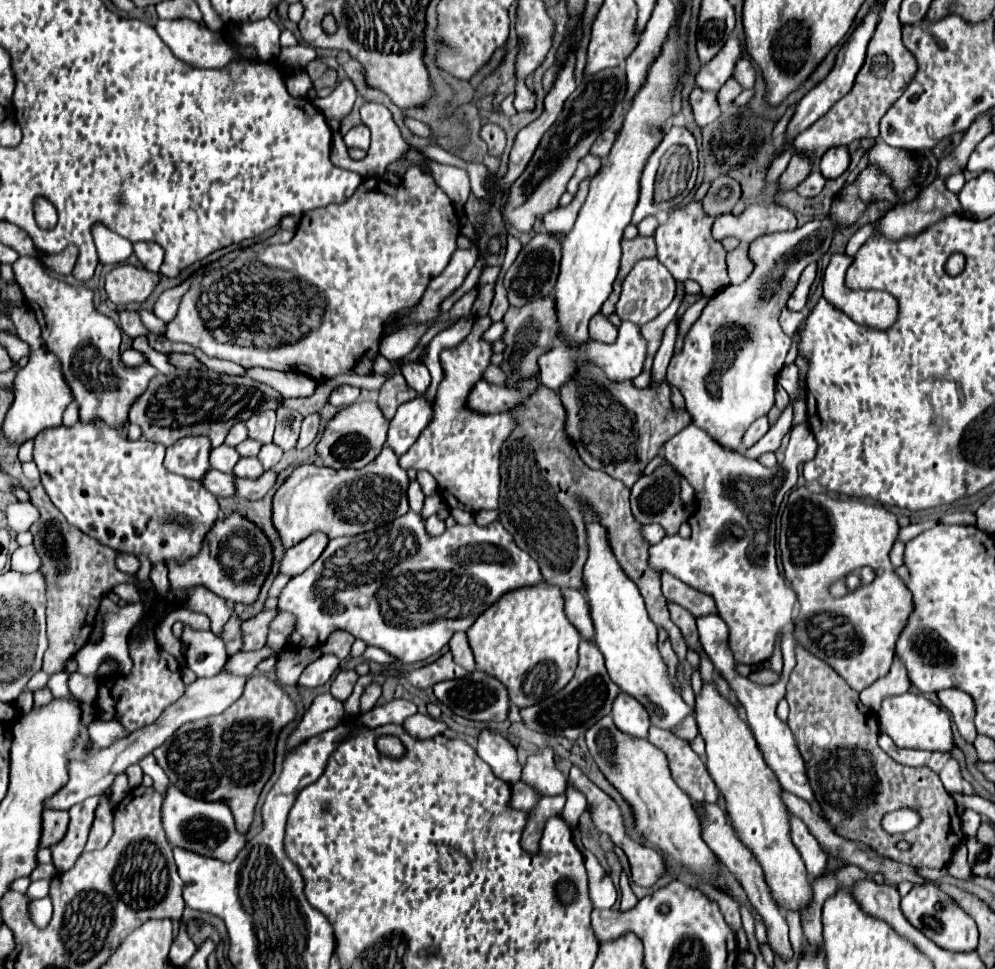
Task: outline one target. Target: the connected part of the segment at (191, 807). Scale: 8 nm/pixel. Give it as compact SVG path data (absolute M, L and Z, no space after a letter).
M172 784L168 786L164 794L162 804L162 826L166 830L166 838L172 846L196 852L200 856L216 858L222 862L232 862L236 854L244 848L244 836L232 828L232 812L222 802L204 802L194 800L186 794L182 794Z

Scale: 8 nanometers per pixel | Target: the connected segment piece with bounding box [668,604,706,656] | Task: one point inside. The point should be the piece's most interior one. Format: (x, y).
(682, 618)

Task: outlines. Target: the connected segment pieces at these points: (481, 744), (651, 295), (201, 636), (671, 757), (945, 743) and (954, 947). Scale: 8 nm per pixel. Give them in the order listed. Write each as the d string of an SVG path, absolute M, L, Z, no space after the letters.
M484 730L484 732L480 734L476 752L478 752L478 756L494 770L494 774L496 774L500 780L504 780L504 782L508 782L508 784L516 784L516 782L520 780L522 764L520 764L518 758L516 758L514 746L512 746L506 738Z
M646 258L634 264L626 280L622 282L622 294L616 304L616 314L622 322L632 322L636 326L644 326L650 320L654 320L662 310L668 308L676 292L674 278L670 272L666 272L666 266L658 258Z
M184 626L180 642L182 656L196 676L216 676L228 660L222 640L216 638L212 632Z
M656 726L650 728L648 740L666 754L672 778L678 784L678 788L682 788L692 800L718 800L718 790L706 770L706 764L686 740Z
M906 692L900 696L890 696L890 700L882 702L882 708L878 712L878 724L880 730L888 734L894 740L894 744L898 744L898 748L922 748L942 752L950 752L954 748L948 712L922 694Z
M932 884L914 886L902 898L902 912L914 928L922 930L932 942L936 942L944 950L968 952L968 950L974 950L978 944L978 928L976 928L974 920L970 916L966 916L966 912L962 912L962 908L958 908L958 904L954 904L954 900L950 900L944 892L940 892Z

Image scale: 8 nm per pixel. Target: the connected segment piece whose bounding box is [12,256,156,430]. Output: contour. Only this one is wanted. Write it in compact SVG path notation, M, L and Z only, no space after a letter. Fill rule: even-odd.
M20 256L14 264L16 280L24 292L26 304L34 310L42 328L42 338L50 352L56 354L66 384L70 386L74 400L80 406L80 420L102 420L114 430L128 428L128 412L132 404L148 388L156 368L142 364L128 368L120 360L120 328L114 320L100 316L92 304L92 290L84 286L68 286L44 272L38 258ZM32 302L32 304L30 304Z

